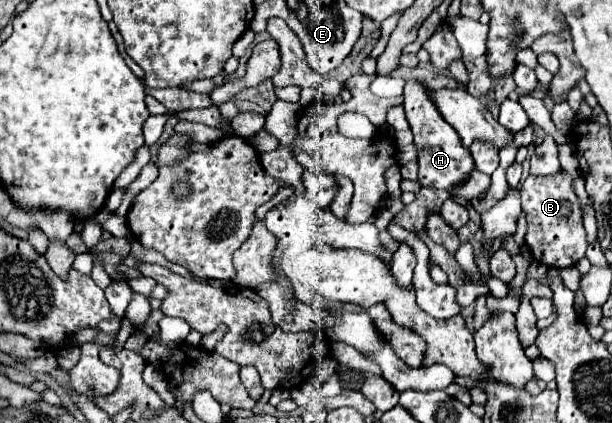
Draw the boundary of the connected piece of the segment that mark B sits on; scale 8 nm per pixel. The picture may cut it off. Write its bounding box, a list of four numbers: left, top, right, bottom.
[520,171,586,267]

